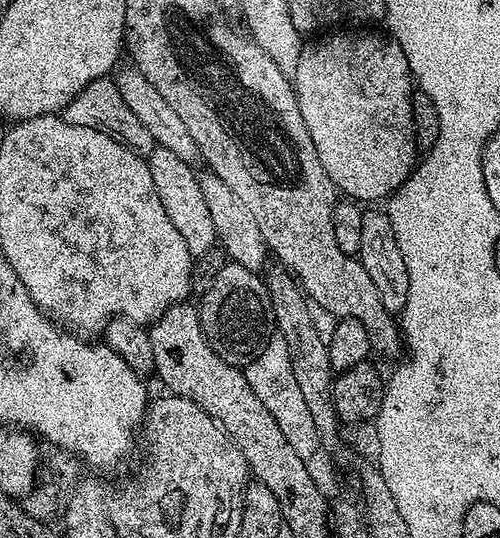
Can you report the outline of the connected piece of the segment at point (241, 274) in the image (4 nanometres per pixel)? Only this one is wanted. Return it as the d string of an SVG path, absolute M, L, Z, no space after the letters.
M227 261L226 266L220 268L220 276L216 276L206 293L201 295L200 302L202 306L197 307L197 312L202 331L220 360L245 368L260 356L272 333L274 317L265 281L257 273L234 261Z

